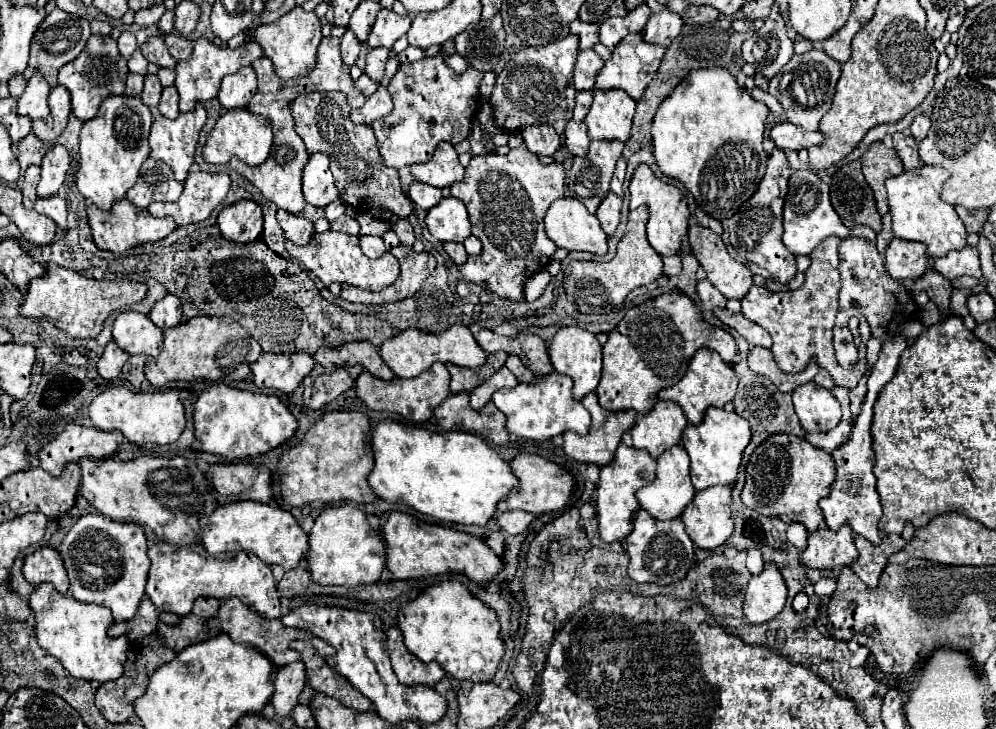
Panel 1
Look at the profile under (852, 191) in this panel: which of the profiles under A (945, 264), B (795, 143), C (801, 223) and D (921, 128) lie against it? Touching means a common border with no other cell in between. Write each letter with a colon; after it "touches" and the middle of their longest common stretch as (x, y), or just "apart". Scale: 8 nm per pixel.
A: apart
B: apart
C: touches (834, 208)
D: apart

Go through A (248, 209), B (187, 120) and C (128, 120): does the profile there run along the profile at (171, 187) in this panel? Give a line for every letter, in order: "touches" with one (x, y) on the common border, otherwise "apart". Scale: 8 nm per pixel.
A: apart
B: touches (168, 167)
C: touches (137, 176)

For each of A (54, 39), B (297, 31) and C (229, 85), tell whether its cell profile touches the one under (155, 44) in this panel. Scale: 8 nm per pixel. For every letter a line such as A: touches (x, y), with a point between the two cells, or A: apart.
A: apart
B: apart
C: apart

